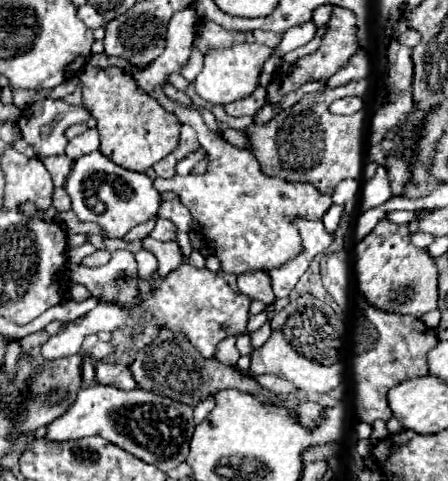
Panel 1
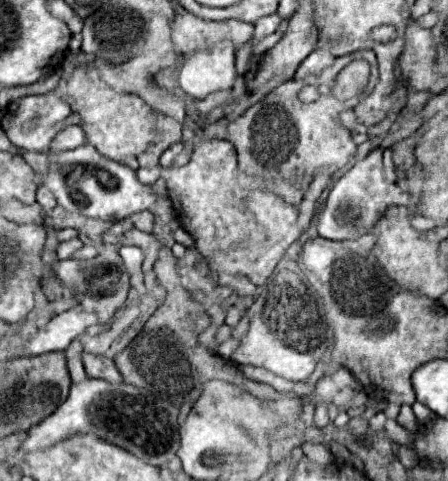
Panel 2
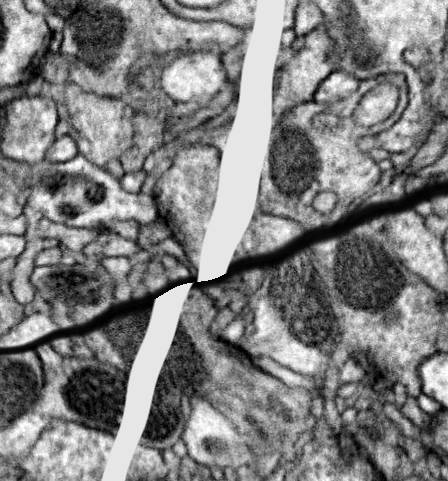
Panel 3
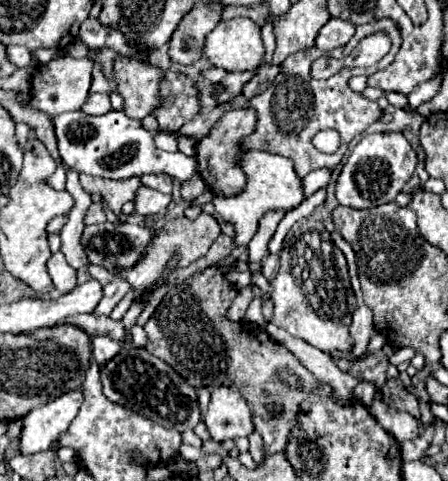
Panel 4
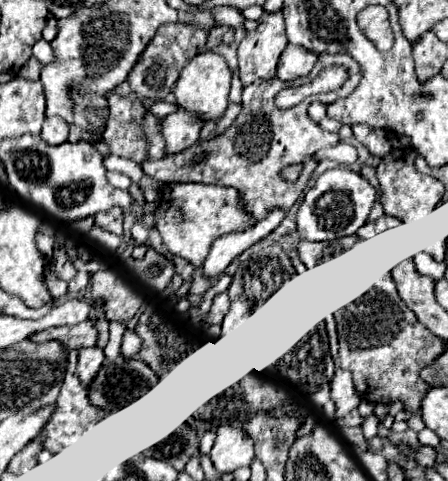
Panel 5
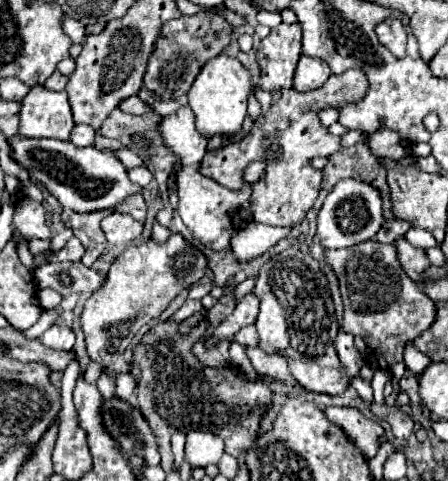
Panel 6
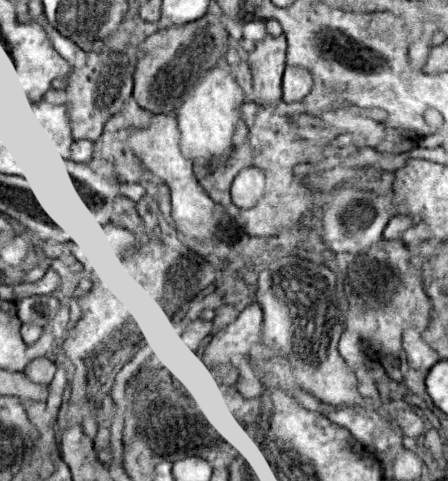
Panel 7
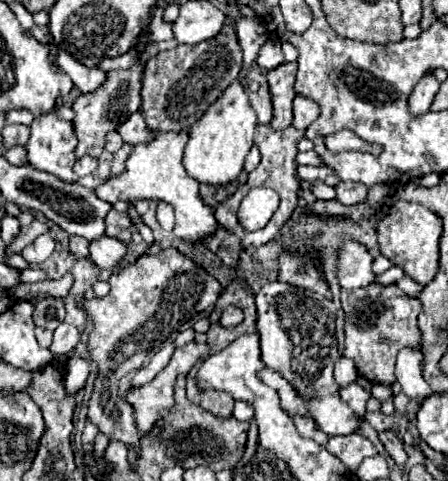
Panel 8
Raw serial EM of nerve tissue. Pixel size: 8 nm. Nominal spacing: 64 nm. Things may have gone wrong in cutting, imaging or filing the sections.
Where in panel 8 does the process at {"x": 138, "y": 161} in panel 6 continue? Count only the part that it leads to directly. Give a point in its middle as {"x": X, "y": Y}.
{"x": 51, "y": 149}

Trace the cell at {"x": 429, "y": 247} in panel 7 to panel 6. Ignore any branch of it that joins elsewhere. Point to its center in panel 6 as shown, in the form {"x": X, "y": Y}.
{"x": 435, "y": 254}

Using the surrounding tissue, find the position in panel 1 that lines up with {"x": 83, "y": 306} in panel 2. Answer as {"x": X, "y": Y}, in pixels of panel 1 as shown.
{"x": 96, "y": 311}

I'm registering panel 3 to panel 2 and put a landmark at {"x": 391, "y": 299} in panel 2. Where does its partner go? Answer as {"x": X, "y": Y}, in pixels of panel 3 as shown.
{"x": 396, "y": 291}

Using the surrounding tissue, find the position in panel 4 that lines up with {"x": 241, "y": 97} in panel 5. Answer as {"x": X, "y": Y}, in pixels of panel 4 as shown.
{"x": 278, "y": 66}

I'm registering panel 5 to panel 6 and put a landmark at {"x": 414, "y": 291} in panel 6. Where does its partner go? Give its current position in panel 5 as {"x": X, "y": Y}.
{"x": 415, "y": 321}

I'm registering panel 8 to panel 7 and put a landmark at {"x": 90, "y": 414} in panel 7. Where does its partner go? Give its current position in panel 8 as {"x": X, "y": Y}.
{"x": 105, "y": 416}

